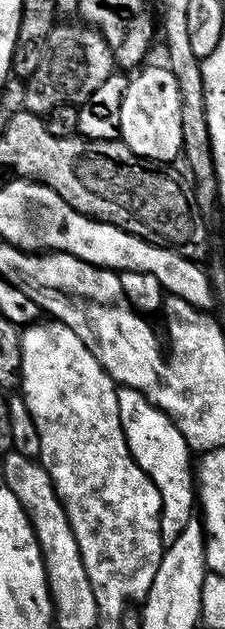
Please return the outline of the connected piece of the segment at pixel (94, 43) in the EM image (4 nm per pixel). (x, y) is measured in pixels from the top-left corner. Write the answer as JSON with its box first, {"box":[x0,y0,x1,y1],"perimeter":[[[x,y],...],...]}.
{"box":[24,25,116,117],"perimeter":[[[58,25],[54,33],[50,33],[46,57],[42,57],[38,73],[27,80],[24,110],[31,115],[46,117],[55,107],[79,107],[90,101],[94,92],[106,85],[116,70],[116,58],[112,56],[110,45],[106,45],[99,31],[84,25]]]}

